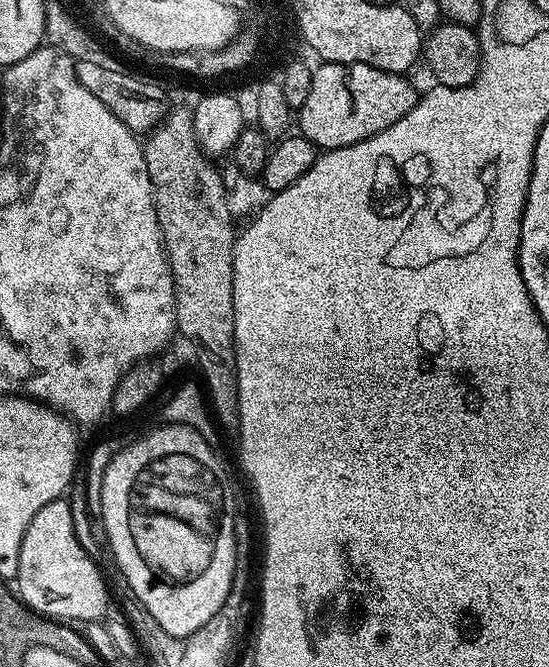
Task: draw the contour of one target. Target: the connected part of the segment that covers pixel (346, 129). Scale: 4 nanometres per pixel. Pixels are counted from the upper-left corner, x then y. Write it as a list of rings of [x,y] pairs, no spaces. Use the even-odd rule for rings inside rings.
[[[321,63],[312,73],[310,94],[298,110],[299,131],[317,149],[354,146],[398,122],[416,105],[418,91],[407,75],[365,64]]]

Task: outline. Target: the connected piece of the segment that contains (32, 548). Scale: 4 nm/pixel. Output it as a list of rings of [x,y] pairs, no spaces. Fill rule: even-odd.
[[[61,498],[54,502],[46,502],[38,514],[34,514],[34,522],[26,530],[20,543],[18,554],[18,570],[14,583],[20,587],[18,596],[31,611],[39,612],[41,616],[59,618],[64,622],[76,620],[100,620],[108,608],[108,588],[104,585],[105,573],[101,572],[96,561],[92,560],[86,550],[78,542],[74,534],[74,518],[70,514],[67,499]]]

